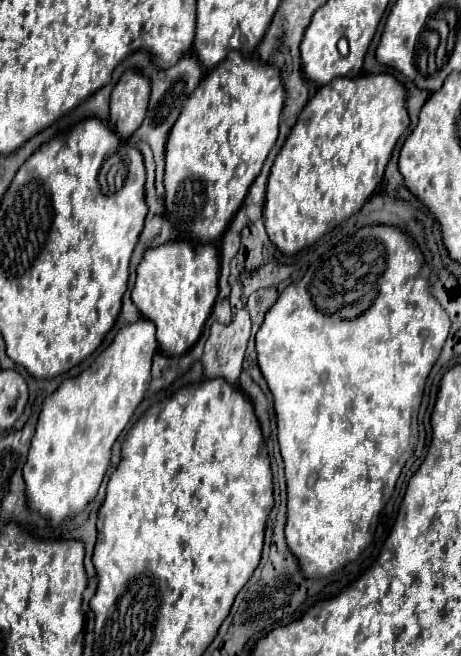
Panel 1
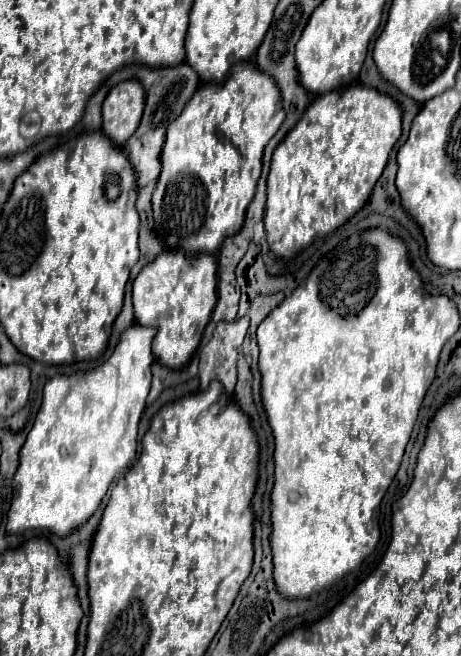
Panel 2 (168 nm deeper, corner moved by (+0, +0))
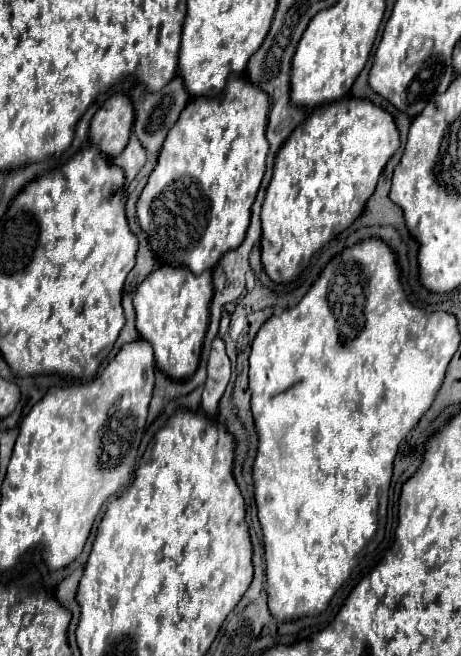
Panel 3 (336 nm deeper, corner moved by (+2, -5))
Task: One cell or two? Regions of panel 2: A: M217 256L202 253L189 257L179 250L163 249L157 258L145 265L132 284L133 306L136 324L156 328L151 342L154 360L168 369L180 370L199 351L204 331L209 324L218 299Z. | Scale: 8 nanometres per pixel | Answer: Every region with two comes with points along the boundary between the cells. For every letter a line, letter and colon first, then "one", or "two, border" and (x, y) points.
A: one

